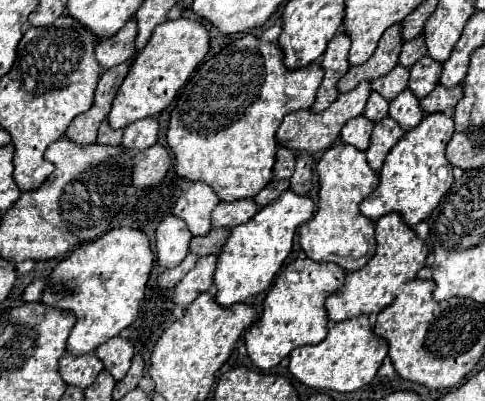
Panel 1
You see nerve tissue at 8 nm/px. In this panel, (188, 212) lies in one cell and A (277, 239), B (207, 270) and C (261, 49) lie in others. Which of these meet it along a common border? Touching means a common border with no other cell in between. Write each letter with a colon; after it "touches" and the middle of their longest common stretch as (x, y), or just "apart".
A: apart
B: apart
C: touches (209, 187)

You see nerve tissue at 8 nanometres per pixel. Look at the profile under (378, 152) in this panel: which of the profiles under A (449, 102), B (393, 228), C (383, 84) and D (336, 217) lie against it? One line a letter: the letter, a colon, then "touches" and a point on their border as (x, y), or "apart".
A: apart
B: apart
C: apart
D: touches (368, 164)

